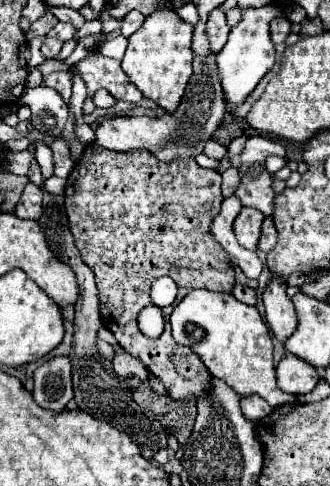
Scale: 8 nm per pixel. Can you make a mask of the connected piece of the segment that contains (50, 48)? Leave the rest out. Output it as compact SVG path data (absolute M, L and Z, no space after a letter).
M46 37L44 45L42 45L42 55L44 55L46 59L54 59L54 57L58 57L60 49L62 49L62 41L60 41L60 39Z

